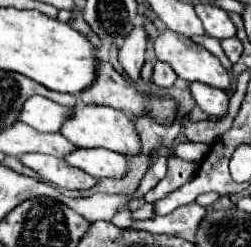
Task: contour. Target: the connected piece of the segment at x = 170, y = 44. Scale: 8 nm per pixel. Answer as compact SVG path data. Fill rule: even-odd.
M168 29L162 31L154 39L154 51L156 57L168 63L180 79L208 83L224 91L230 87L230 75L224 71L220 59L184 35L176 35Z

